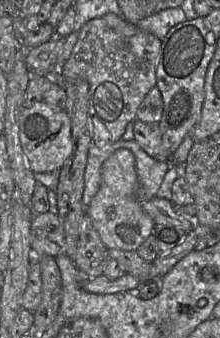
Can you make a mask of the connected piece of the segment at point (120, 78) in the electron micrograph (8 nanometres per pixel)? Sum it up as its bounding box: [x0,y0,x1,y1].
[58,17,161,147]

